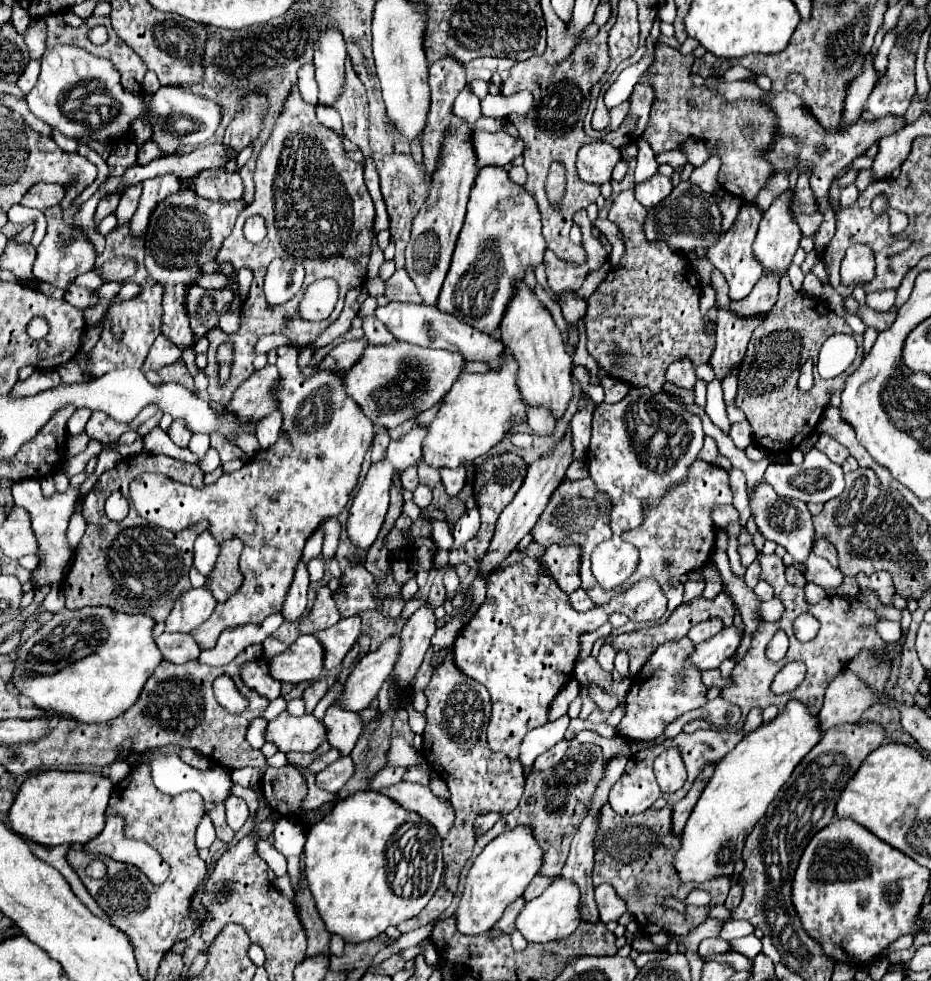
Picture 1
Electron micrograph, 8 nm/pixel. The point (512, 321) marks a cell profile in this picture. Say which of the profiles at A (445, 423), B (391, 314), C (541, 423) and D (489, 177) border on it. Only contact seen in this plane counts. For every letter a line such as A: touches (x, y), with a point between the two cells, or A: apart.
A: touches (517, 382)
B: touches (501, 341)
C: touches (546, 409)
D: touches (509, 305)

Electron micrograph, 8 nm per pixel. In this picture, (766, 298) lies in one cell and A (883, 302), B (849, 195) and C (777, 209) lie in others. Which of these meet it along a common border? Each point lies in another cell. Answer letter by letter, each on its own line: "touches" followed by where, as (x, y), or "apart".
A: apart
B: apart
C: touches (773, 271)

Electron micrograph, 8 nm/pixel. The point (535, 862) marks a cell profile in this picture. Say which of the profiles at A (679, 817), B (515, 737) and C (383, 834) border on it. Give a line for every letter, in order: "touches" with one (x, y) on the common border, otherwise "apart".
A: apart
B: apart
C: apart

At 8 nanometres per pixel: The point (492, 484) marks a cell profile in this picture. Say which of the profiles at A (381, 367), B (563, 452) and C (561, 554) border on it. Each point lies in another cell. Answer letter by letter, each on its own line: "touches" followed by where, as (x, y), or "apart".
A: apart
B: touches (500, 514)
C: apart

